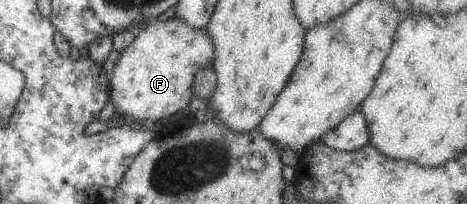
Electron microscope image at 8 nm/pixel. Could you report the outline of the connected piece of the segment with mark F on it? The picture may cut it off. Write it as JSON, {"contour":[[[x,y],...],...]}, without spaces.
{"contour":[[[176,16],[161,22],[148,20],[119,53],[109,80],[109,99],[115,111],[133,124],[186,112],[195,73],[212,65],[213,57],[213,43],[206,29],[190,27]]]}

